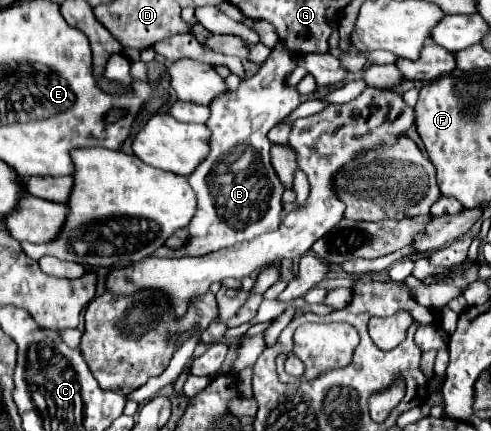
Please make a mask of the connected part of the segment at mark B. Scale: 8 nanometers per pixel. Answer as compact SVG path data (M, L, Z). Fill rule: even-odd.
M277 43L259 71L245 79L235 93L223 93L211 101L211 115L205 123L211 131L209 153L189 175L189 185L197 193L197 213L187 227L189 237L183 247L169 249L163 245L151 257L207 255L279 227L283 185L269 161L267 133L301 103L297 87L287 85L287 75L295 67L297 55Z

